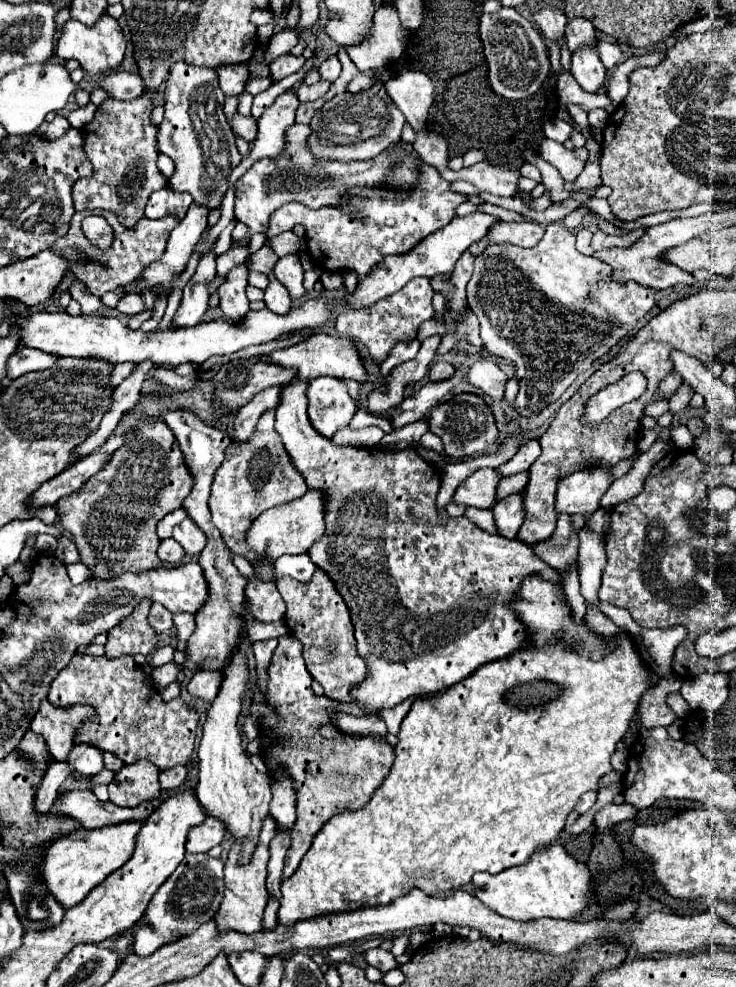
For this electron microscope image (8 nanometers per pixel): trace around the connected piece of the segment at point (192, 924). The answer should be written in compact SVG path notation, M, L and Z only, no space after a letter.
M206 853L186 855L184 861L176 867L176 871L162 883L156 891L148 909L144 913L146 925L138 927L134 933L134 953L148 957L156 949L174 943L182 937L188 937L202 923L208 923L220 907L222 899L222 879L224 879L224 863L208 857Z

